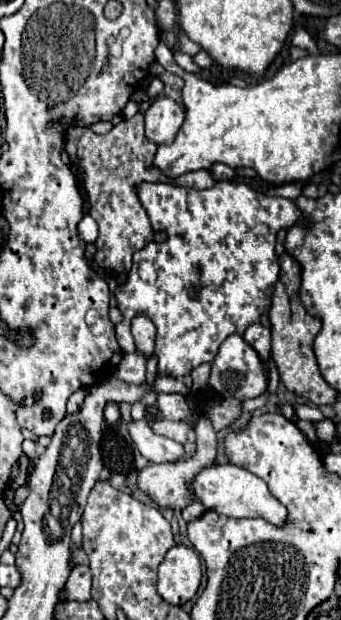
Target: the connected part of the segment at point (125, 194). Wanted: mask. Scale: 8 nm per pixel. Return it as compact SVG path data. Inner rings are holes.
M135 115L129 121L117 123L109 133L97 135L91 127L67 123L67 133L77 137L77 157L81 163L81 177L85 191L89 195L89 215L99 225L97 237L97 265L113 269L117 273L127 273L131 269L131 257L145 243L153 241L151 225L143 221L143 209L135 209L135 185L139 181L173 181L183 187L209 189L215 179L209 171L189 171L175 179L167 177L153 165L157 145L145 139L143 115Z

